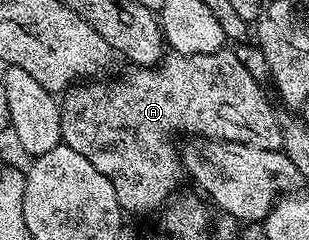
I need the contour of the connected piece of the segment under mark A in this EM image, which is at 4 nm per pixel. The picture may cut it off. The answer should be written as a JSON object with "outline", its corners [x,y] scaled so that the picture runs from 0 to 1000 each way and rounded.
{"outline":[[[715,208],[683,217],[680,225],[615,225],[612,233],[544,225],[498,283],[447,283],[427,275],[411,292],[417,300],[405,317],[382,321],[379,333],[311,325],[294,342],[249,342],[236,350],[230,367],[204,388],[201,429],[194,433],[197,588],[227,604],[239,625],[252,625],[252,642],[265,642],[265,658],[278,658],[278,675],[291,675],[327,725],[343,725],[343,742],[356,742],[356,775],[369,775],[369,808],[382,808],[382,842],[405,888],[492,879],[502,888],[508,875],[528,871],[531,854],[586,796],[583,746],[599,746],[602,721],[595,688],[583,675],[583,638],[573,604],[557,604],[557,550],[621,550],[608,558],[634,575],[741,583],[744,592],[770,592],[796,608],[835,608],[848,625],[896,625],[906,617],[906,504],[900,496],[900,467],[880,454],[877,425],[854,404],[854,383],[841,371],[851,367],[845,338],[825,333],[809,308],[809,292],[796,292],[796,275],[783,275],[783,258],[757,246],[748,213]]]}

